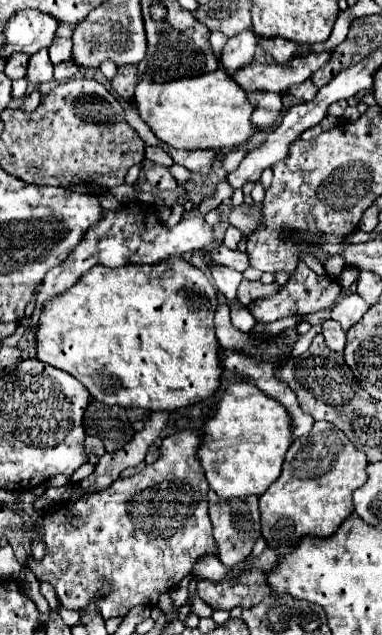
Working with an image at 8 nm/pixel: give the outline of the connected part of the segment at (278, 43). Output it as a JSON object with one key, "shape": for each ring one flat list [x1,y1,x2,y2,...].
{"shape":[[256,37,258,45,276,61,276,63,286,63,290,61,292,55,298,53,298,43,286,41,282,37]]}

